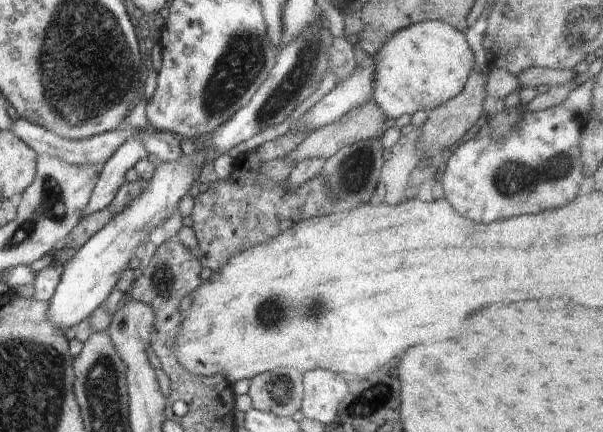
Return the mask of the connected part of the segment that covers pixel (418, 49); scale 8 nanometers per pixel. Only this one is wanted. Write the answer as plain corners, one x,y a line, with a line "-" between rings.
442,20
415,23
385,40
375,66
372,99
385,117
399,118
417,110
432,111
457,96
475,69
474,55
465,33

